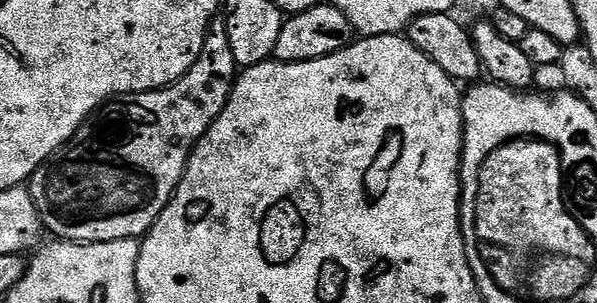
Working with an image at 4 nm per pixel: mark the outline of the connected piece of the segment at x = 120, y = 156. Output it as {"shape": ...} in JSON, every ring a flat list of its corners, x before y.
{"shape":[[214,19,209,26,209,35,205,38,205,45,191,70,181,80,169,85,168,88,158,88,156,92,135,92,132,96,114,98,101,105,81,127,75,137,75,142,68,147,60,148,47,163,37,169,37,173,28,181,27,187,33,196,35,206,41,215,42,225,54,232,56,239,61,242,74,244,98,244,99,242,115,242,116,240,136,240,144,237,145,233,152,228,153,223,163,214,163,210,169,204,169,199,175,194,179,182,185,173,185,167,189,164,189,155,193,153,197,143,207,134,207,130,223,114,227,102,233,93,233,86,237,83,239,65,235,62,235,54,231,54,231,42,227,36,224,19]]}

